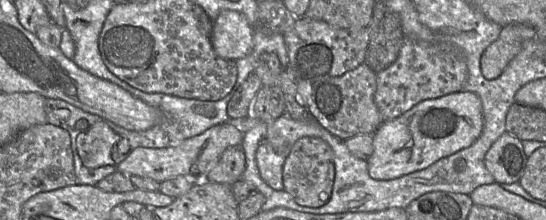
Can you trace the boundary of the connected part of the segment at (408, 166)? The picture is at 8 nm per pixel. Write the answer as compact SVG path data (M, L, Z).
M459 91L442 97L426 99L401 116L383 122L373 134L373 153L368 162L368 173L376 180L391 180L422 170L459 150L471 146L481 135L484 116L480 97L469 91Z

